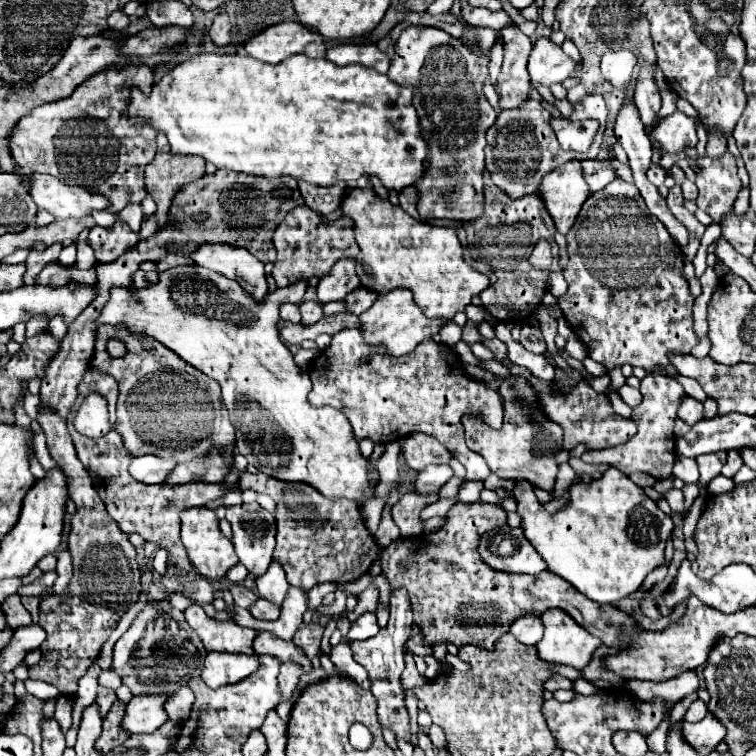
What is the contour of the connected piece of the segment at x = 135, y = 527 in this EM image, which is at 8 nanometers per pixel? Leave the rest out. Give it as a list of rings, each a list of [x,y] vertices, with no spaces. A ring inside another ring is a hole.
[[[69,413],[69,417],[67,417],[67,425],[69,425],[69,433],[73,437],[77,455],[81,459],[81,463],[85,465],[85,469],[89,471],[89,475],[93,479],[93,487],[97,489],[99,497],[103,499],[109,515],[119,523],[119,527],[125,533],[139,533],[147,541],[157,541],[171,555],[173,555],[173,545],[181,545],[179,513],[183,509],[203,507],[207,501],[219,499],[227,491],[241,489],[239,481],[235,481],[231,485],[227,485],[227,483],[207,483],[207,481],[191,481],[191,483],[185,483],[185,485],[167,485],[167,483],[143,485],[129,475],[131,453],[127,453],[127,449],[123,445],[123,439],[119,437],[119,433],[115,429],[111,429],[105,437],[97,439],[97,445],[81,445],[81,435],[77,435],[77,431],[73,429],[71,419],[73,419],[73,413]]]

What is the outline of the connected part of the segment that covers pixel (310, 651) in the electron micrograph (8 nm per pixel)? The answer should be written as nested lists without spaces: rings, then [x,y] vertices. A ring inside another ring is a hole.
[[[309,623],[309,625],[301,625],[295,635],[293,641],[303,647],[303,651],[307,653],[309,659],[313,659],[319,653],[319,643],[321,643],[321,635],[323,635],[323,627],[319,623]]]

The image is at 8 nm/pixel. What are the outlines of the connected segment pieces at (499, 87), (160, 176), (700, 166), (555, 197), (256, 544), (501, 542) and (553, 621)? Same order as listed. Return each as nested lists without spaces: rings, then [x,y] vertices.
[[[515,25],[501,31],[505,43],[505,59],[495,83],[501,109],[515,109],[529,99],[531,79],[527,73],[527,57],[533,49],[529,37],[525,37]]]
[[[163,133],[157,135],[157,155],[155,159],[145,167],[145,187],[147,193],[157,203],[157,229],[163,229],[167,221],[167,211],[171,207],[171,201],[175,193],[191,181],[197,181],[205,175],[205,161],[203,157],[179,157],[173,155],[171,149],[167,149],[167,139]]]
[[[725,151],[721,157],[711,158],[707,154],[698,156],[697,167],[697,207],[707,211],[715,223],[723,219],[727,209],[733,207],[737,191],[741,189],[741,179],[737,177],[735,157]]]
[[[569,161],[559,169],[555,169],[553,173],[547,173],[537,193],[539,197],[543,197],[543,203],[551,219],[555,221],[557,231],[565,235],[575,223],[581,205],[589,197],[589,187],[583,179],[579,161]]]
[[[229,507],[227,521],[233,527],[233,547],[239,561],[253,577],[259,577],[271,565],[275,549],[275,517],[261,507]]]
[[[501,527],[487,531],[479,543],[479,553],[497,571],[537,575],[547,569],[547,563],[535,547],[523,537],[521,529]]]
[[[547,609],[541,617],[545,633],[537,643],[539,659],[547,663],[571,665],[581,671],[591,661],[591,655],[601,641],[583,627],[575,625],[575,621],[571,621],[571,617],[561,609]]]

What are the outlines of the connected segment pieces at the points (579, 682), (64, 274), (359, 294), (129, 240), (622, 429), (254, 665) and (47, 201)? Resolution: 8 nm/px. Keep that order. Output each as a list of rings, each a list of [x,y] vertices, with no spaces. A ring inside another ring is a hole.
[[[579,678],[574,681],[573,691],[582,695],[594,695],[599,691],[599,687],[585,681],[583,678]]]
[[[57,259],[51,261],[53,265],[45,265],[45,269],[39,273],[37,277],[37,285],[49,285],[49,287],[61,287],[67,285],[69,281],[77,281],[77,283],[87,283],[93,285],[97,281],[97,273],[95,267],[91,269],[77,269],[77,267],[63,267]]]
[[[359,287],[359,289],[355,289],[355,293],[349,293],[349,295],[343,299],[343,301],[345,301],[345,311],[349,311],[349,313],[353,313],[353,315],[361,315],[363,311],[367,311],[367,309],[375,303],[377,297],[379,297],[379,295],[367,291],[367,289],[363,289],[363,287]]]
[[[115,223],[111,229],[93,227],[89,233],[89,245],[95,251],[99,263],[111,263],[121,257],[127,249],[139,243],[139,235],[133,233],[125,223]]]
[[[581,379],[573,387],[573,391],[569,391],[567,395],[539,393],[539,405],[541,405],[541,411],[547,417],[551,417],[551,421],[563,427],[563,449],[565,451],[571,451],[579,443],[587,445],[587,451],[607,449],[607,447],[623,445],[635,435],[635,421],[623,419],[621,415],[617,415],[611,403],[607,401],[607,397],[595,393],[595,389],[585,379]]]
[[[207,653],[201,677],[211,689],[217,689],[221,685],[239,683],[239,681],[247,679],[251,673],[255,673],[257,669],[259,669],[257,655]]]
[[[29,175],[25,183],[31,187],[31,197],[37,203],[37,207],[49,211],[57,219],[81,219],[91,215],[91,211],[95,209],[107,209],[107,197],[91,193],[83,187],[65,185],[63,181],[51,175]]]

